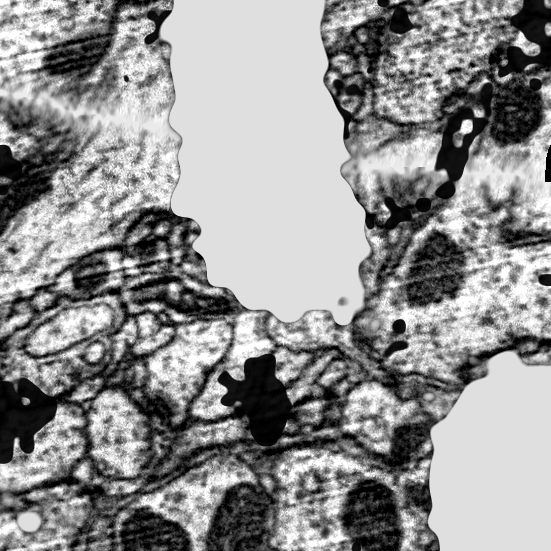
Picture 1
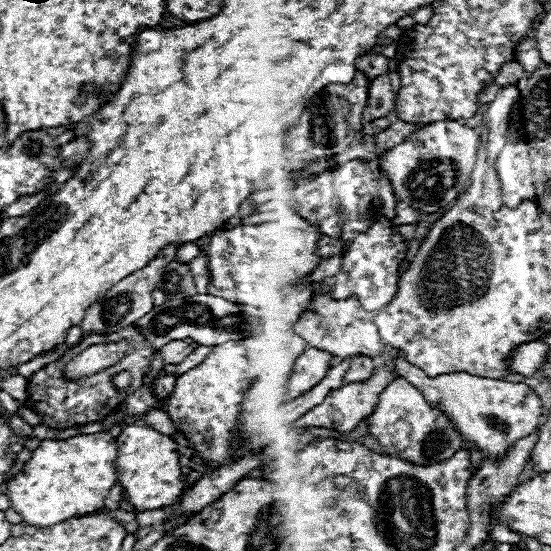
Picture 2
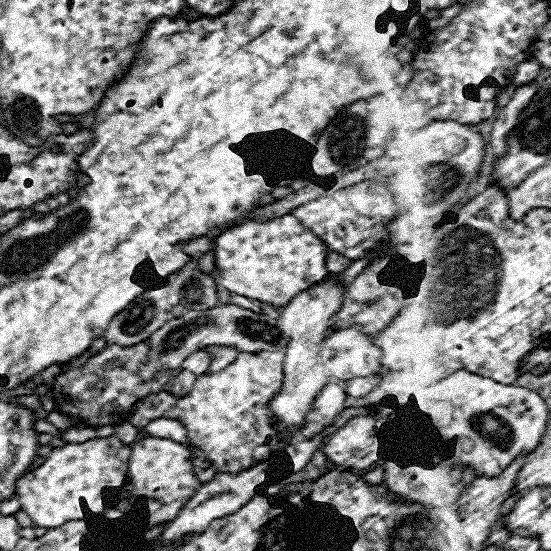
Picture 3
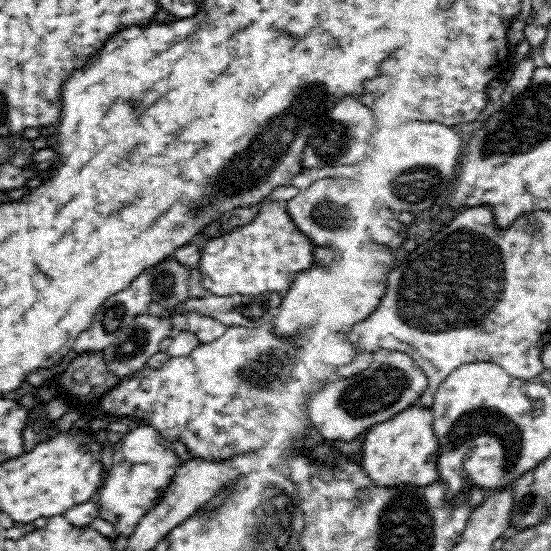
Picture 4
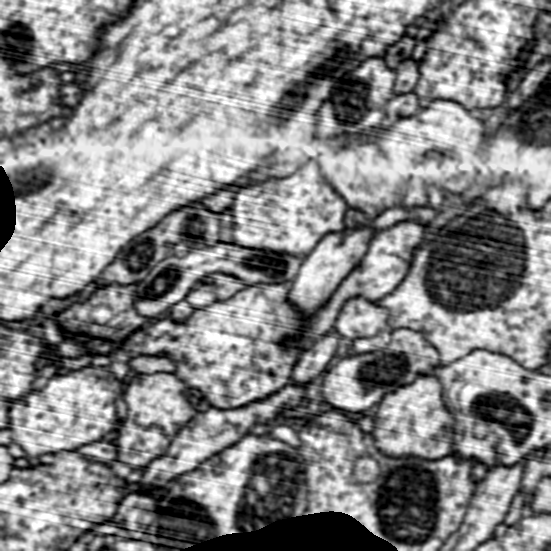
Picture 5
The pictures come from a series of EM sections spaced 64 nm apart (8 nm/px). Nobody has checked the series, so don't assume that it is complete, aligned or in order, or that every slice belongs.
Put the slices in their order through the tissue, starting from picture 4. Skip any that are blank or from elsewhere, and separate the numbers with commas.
4, 5, 3, 2, 1

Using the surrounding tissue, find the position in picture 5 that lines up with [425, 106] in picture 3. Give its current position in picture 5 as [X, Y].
[435, 89]

